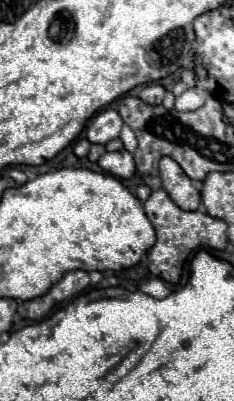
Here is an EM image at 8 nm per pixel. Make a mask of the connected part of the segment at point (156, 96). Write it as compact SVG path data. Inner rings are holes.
M147 84L147 86L141 90L139 98L141 98L143 102L149 102L149 104L161 104L161 102L163 102L163 94L165 94L165 88L163 88L161 84Z

